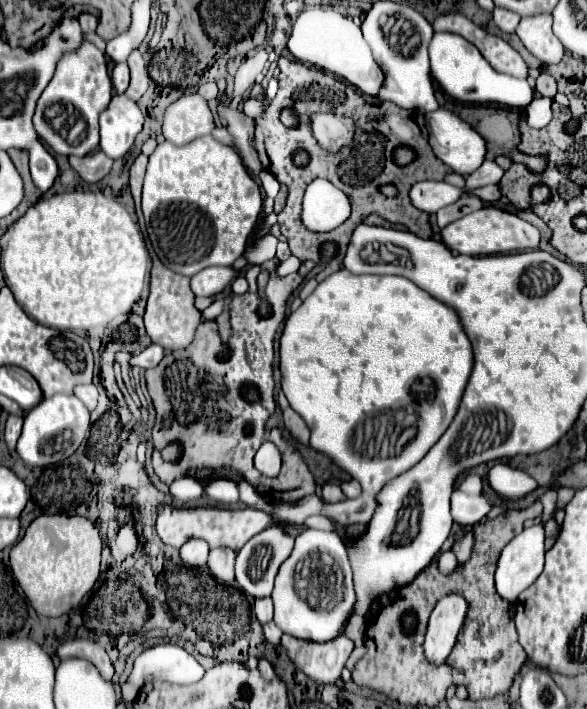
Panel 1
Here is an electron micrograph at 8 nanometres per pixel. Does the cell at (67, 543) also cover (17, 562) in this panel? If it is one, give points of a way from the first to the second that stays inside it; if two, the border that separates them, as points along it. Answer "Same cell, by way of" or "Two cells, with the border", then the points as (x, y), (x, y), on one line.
Same cell, by way of (43, 564)

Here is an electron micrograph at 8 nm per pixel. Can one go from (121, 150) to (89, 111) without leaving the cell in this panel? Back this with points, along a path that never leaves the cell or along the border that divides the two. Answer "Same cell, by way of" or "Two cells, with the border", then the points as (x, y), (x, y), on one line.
Two cells, with the border (100, 147), (100, 126), (98, 123), (98, 119), (100, 118), (101, 112), (107, 109), (107, 106), (109, 105), (112, 96)

